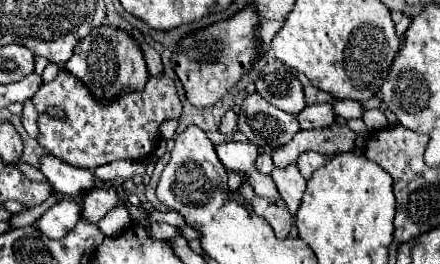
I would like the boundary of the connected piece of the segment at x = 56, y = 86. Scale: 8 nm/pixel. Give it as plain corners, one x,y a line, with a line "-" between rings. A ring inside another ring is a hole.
61,68
55,80
41,84
37,94
33,96
33,104
39,112
39,144
63,162
89,170
95,170
115,160
143,162
153,154
161,138
161,124
169,118
181,116
181,100
177,96
173,80
167,74
159,78
151,76
143,90
125,90
109,102
99,102
87,90
87,86
81,84
81,80
77,80
77,76
-
49,106
59,106
65,112
65,116
49,116
45,112

